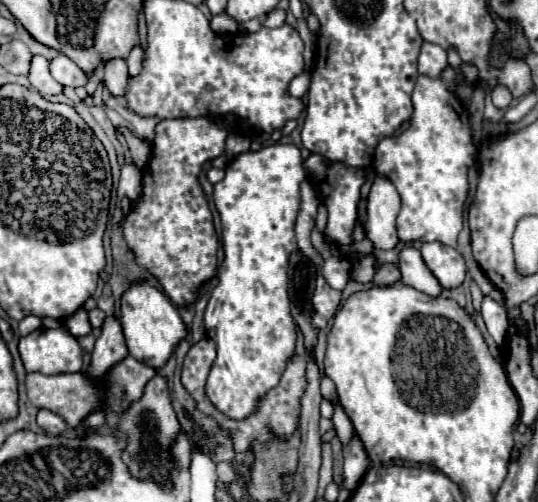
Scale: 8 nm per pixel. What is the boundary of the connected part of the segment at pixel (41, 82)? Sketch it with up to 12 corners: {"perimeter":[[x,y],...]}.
{"perimeter":[[32,56],[28,80],[40,94],[60,94],[48,60]]}

